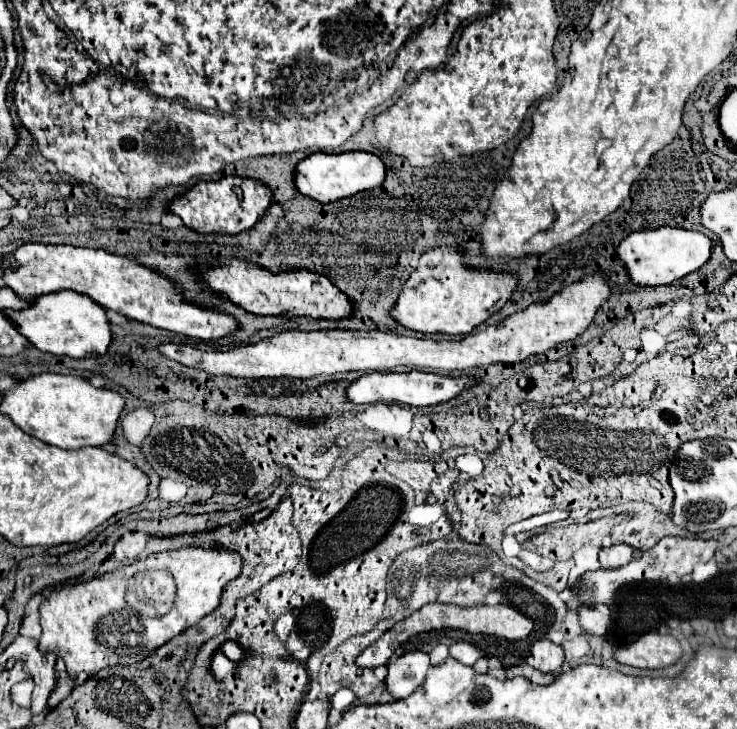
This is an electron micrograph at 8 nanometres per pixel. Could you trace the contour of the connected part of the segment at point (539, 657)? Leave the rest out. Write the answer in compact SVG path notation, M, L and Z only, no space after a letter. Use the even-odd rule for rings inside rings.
M541 638L533 644L531 648L531 656L533 656L533 666L541 672L557 672L563 664L563 648L553 644L547 638Z

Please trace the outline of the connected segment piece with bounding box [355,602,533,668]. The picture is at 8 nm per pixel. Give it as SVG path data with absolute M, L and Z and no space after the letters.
M425 604L421 610L413 612L409 618L401 620L397 626L389 628L377 642L373 642L371 646L367 646L355 660L355 664L359 668L377 668L377 666L385 666L389 662L389 658L395 654L397 646L401 646L403 642L407 642L411 636L421 634L421 632L429 632L429 630L441 630L441 628L459 628L471 634L489 634L489 636L499 636L499 638L507 638L507 640L521 640L527 638L529 632L533 630L533 622L523 616L521 612L517 612L515 608L511 608L509 604L497 604L497 606L473 606L473 608L461 608L461 606L453 606L453 604Z

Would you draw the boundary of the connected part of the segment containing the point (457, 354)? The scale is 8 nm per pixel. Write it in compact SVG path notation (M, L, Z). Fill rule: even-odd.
M593 272L581 280L561 288L547 302L531 304L523 312L517 312L499 324L487 326L485 330L471 332L463 340L429 340L429 338L407 338L391 332L355 332L355 330L317 330L317 332L281 332L269 340L249 344L243 348L227 352L201 352L185 344L161 344L159 350L189 368L199 368L209 374L227 374L237 378L311 378L319 374L337 374L337 372L385 372L397 366L425 368L429 372L455 372L475 366L491 364L517 364L525 362L529 356L543 354L555 344L573 340L583 334L593 322L601 304L611 296L609 274Z

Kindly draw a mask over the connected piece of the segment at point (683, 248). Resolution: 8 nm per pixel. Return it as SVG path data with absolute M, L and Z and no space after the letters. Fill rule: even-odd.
M663 226L657 230L645 230L645 232L633 232L629 238L625 238L619 248L617 256L625 262L627 272L631 280L639 286L659 286L659 284L671 284L701 266L709 262L711 258L711 240L703 232L691 232L681 228Z

